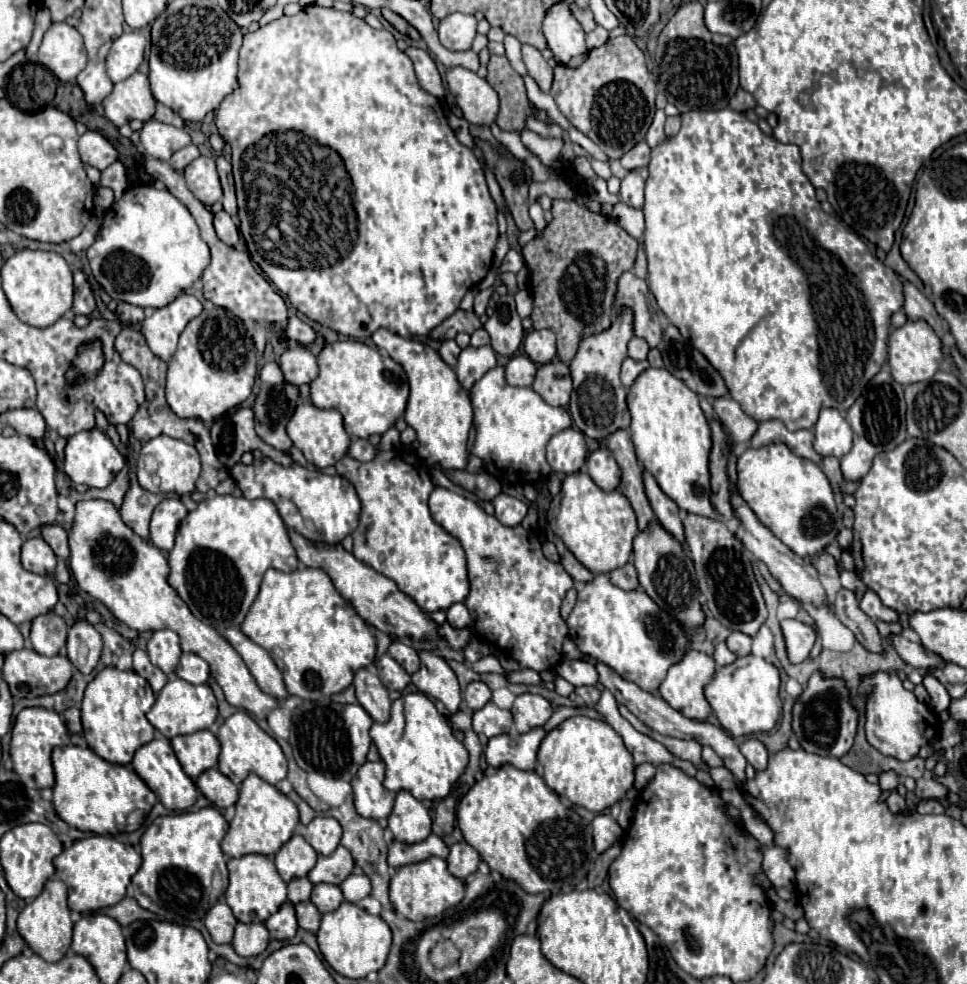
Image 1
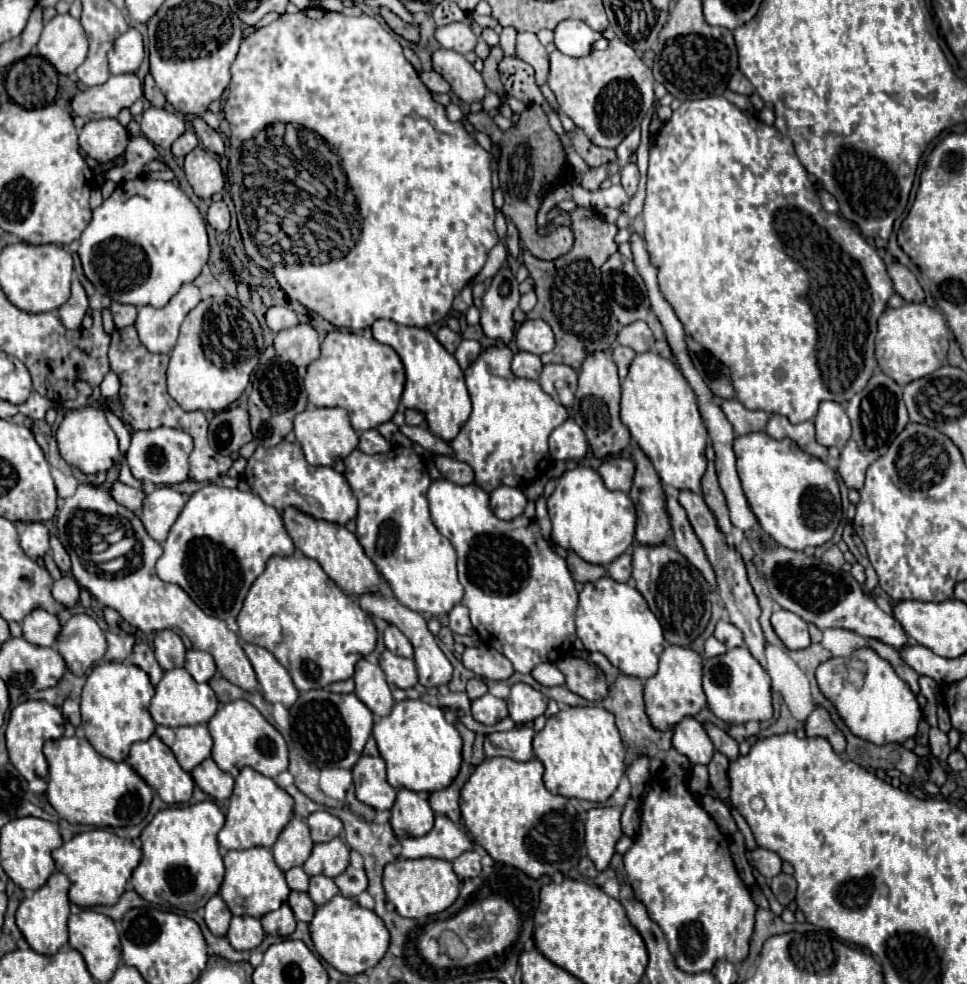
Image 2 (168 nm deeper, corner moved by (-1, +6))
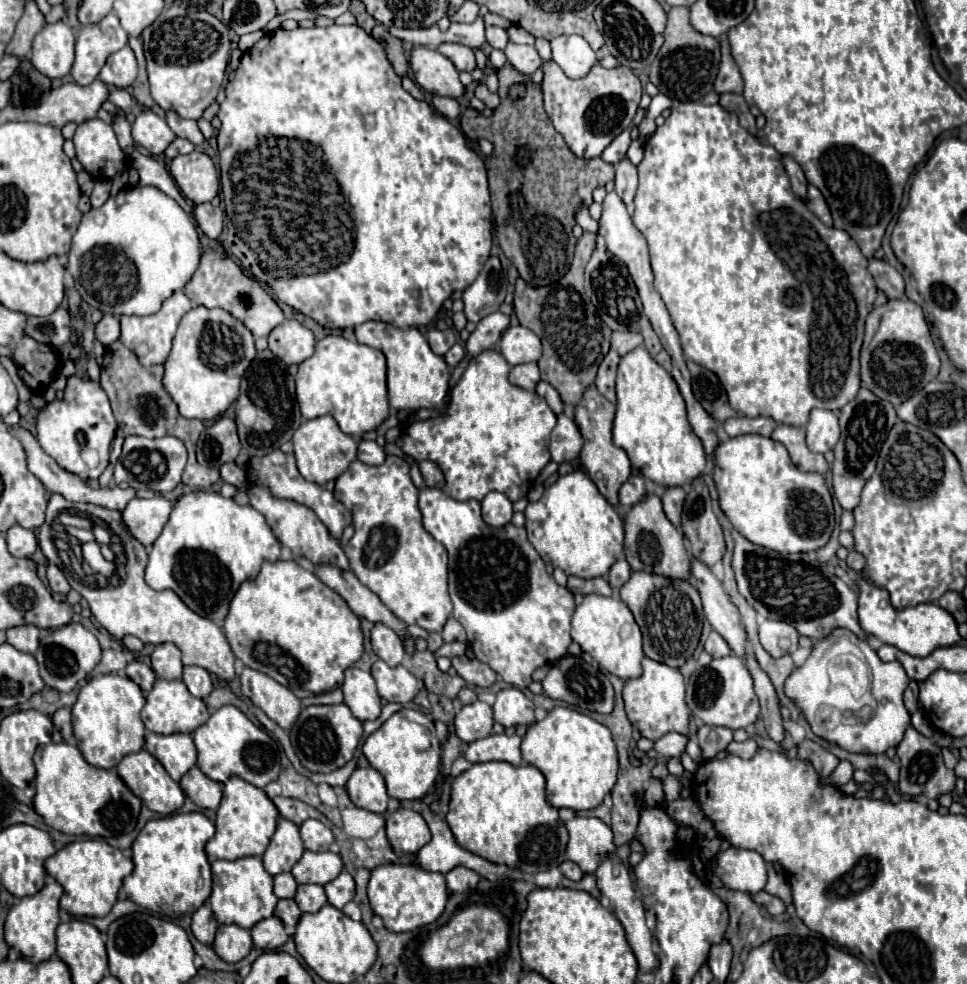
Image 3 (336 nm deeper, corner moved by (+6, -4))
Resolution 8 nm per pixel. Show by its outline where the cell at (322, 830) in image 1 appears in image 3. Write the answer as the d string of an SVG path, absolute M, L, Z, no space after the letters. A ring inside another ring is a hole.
M305 820L301 824L301 840L311 852L325 852L333 842L333 832L319 820Z

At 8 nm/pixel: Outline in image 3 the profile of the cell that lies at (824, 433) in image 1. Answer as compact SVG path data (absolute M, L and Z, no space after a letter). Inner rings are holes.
M811 410L811 418L807 422L807 446L811 452L829 452L839 442L839 420L831 410Z

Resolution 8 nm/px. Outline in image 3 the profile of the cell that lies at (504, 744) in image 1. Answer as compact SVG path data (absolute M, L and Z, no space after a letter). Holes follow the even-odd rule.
M489 734L487 738L475 740L465 750L465 758L473 764L501 760L513 766L521 764L521 738L517 734Z

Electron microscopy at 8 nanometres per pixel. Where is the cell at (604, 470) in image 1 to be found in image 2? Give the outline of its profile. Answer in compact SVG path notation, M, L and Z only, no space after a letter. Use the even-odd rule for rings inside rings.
M612 456L602 462L598 472L600 472L608 490L628 492L632 488L632 478L636 474L636 466L626 456Z

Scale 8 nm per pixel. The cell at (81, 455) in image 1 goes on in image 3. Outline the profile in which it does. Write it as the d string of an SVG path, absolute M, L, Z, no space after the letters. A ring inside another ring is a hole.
M71 376L63 400L49 402L43 412L37 414L37 440L41 448L67 472L77 474L81 480L97 480L109 464L109 450L115 438L115 418L107 400L107 394L99 382L81 380Z

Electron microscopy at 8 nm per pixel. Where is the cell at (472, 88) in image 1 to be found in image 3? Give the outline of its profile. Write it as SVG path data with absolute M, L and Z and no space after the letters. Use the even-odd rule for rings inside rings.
M415 46L409 58L409 66L413 68L415 82L423 90L455 100L465 94L465 86L459 80L457 68L447 56L439 54L437 50Z

